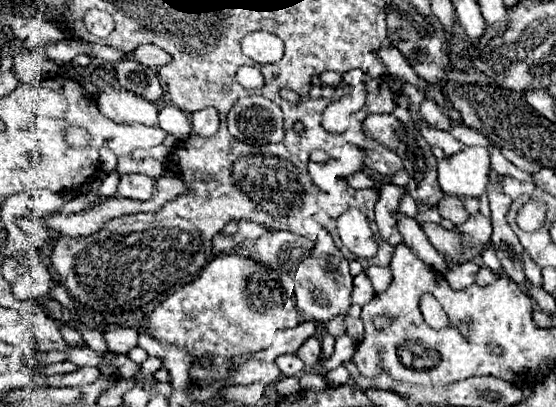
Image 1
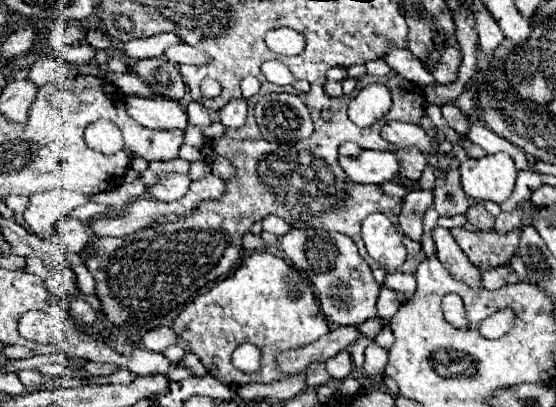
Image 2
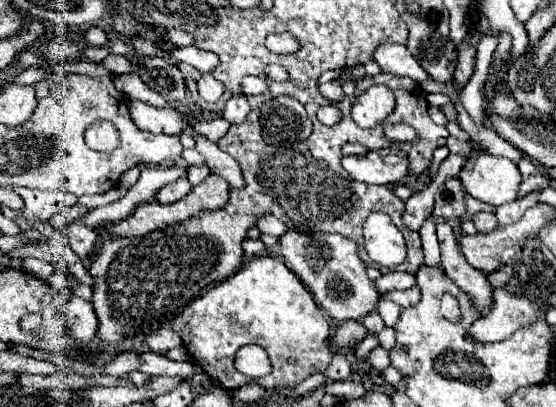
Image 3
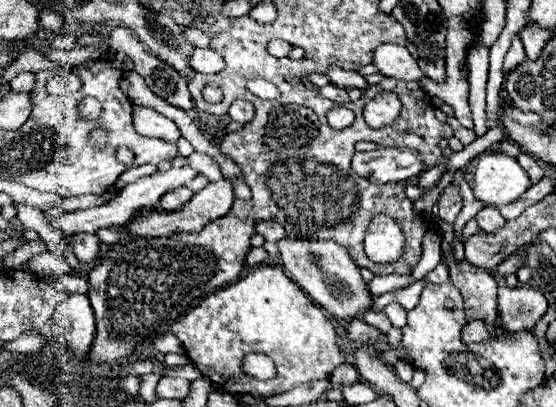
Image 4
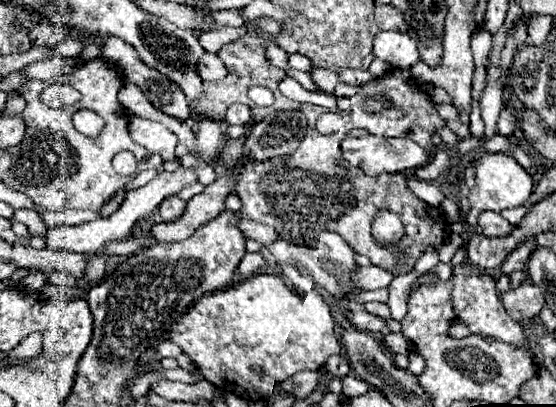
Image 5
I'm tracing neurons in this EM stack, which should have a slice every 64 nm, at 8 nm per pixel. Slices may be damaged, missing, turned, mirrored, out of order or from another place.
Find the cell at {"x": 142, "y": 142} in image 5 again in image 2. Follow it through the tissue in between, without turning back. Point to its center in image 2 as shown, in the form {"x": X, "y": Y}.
{"x": 157, "y": 113}

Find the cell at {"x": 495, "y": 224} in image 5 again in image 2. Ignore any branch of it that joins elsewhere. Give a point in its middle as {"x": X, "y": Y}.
{"x": 477, "y": 215}

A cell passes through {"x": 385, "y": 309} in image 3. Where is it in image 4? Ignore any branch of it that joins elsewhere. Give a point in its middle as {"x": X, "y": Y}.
{"x": 396, "y": 313}

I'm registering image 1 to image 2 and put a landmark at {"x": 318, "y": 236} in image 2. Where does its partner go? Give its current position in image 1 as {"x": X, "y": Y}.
{"x": 288, "y": 244}

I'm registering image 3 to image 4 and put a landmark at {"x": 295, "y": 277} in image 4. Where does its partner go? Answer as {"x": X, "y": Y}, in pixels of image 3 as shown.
{"x": 295, "y": 272}

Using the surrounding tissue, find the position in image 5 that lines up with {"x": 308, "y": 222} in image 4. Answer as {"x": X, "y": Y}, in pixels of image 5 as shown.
{"x": 302, "y": 225}

